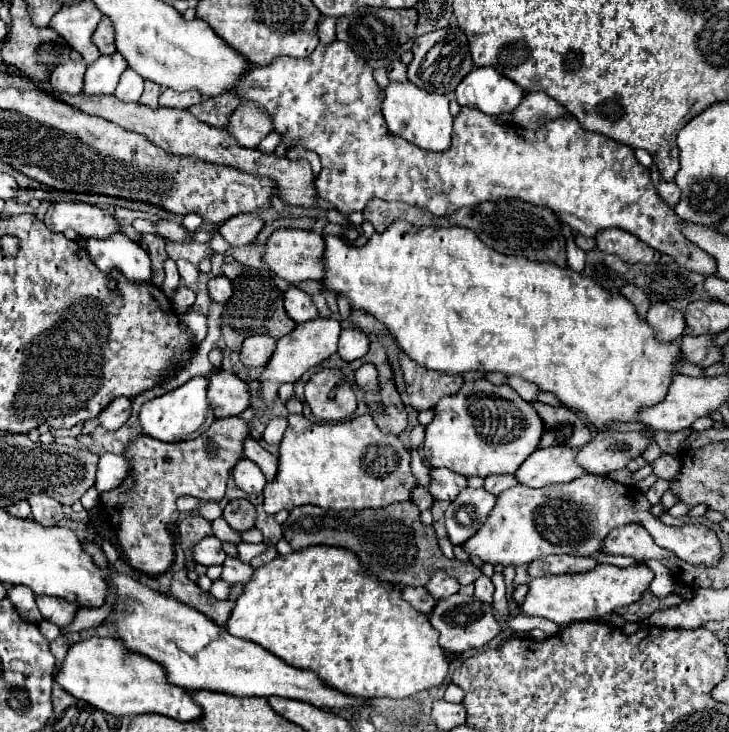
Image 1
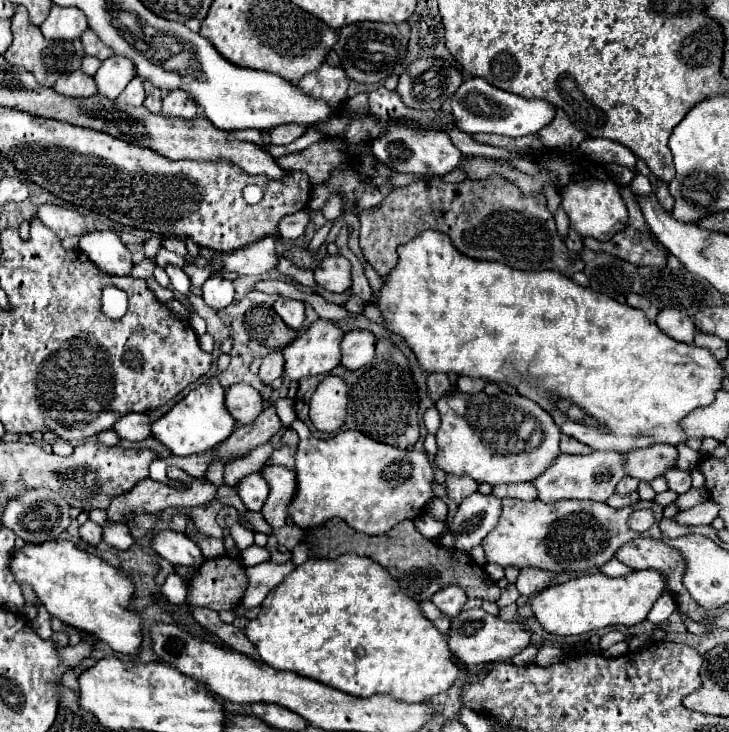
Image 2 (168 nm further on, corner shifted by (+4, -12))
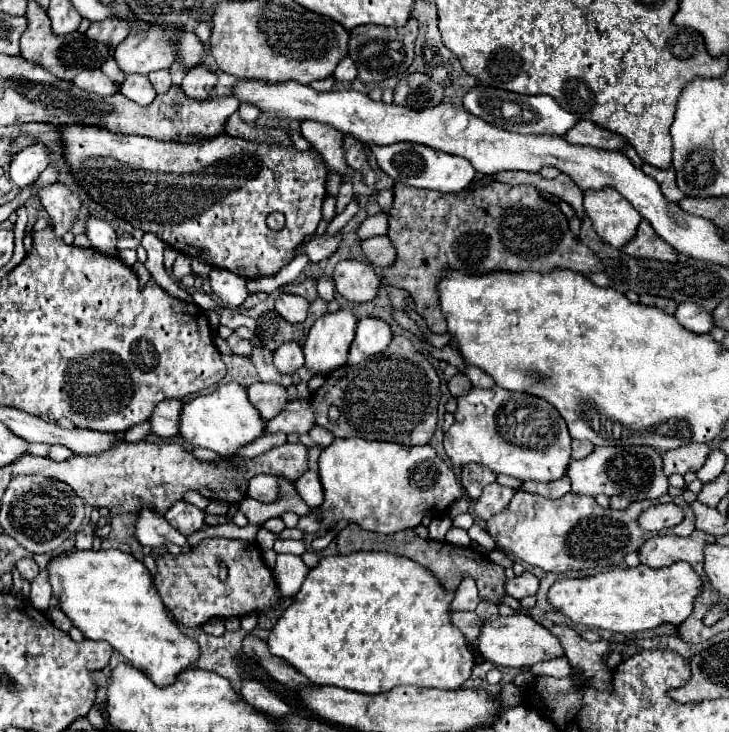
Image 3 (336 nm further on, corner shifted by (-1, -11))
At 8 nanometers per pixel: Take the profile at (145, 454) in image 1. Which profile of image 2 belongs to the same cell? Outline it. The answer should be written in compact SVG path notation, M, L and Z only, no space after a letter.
M274 406L266 408L252 424L238 426L232 432L232 436L228 440L224 440L224 444L218 446L218 452L222 456L220 460L226 464L226 462L230 462L228 456L232 456L232 454L248 454L256 446L268 442L280 428L282 428L282 422L276 414L276 408Z

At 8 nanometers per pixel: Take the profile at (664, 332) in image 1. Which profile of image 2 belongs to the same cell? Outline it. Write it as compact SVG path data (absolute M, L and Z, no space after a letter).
M676 308L662 310L656 318L656 324L660 326L660 330L664 334L672 336L678 342L686 342L686 344L694 342L694 334L696 334L694 322L684 312L680 312Z

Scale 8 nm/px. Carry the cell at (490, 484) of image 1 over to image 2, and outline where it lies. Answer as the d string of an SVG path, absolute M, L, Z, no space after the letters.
M524 482L524 484L498 484L494 486L494 496L498 498L520 498L520 500L534 500L536 498L536 490L532 482Z

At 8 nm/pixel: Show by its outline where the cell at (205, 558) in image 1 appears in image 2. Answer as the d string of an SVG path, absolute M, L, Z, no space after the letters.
M162 530L152 536L152 550L158 552L162 558L166 558L170 564L184 564L198 568L204 562L204 556L200 548L180 532Z

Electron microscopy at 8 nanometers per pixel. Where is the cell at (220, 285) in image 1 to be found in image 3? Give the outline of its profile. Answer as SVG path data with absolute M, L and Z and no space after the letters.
M219 267L211 269L209 285L211 285L213 295L229 307L241 307L247 297L245 279L239 275L233 275L231 271L219 269Z

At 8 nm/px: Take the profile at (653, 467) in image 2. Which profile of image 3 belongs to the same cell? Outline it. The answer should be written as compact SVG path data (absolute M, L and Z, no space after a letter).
M689 443L673 451L663 453L663 473L669 477L673 473L685 475L687 471L699 471L705 463L709 447L703 443Z

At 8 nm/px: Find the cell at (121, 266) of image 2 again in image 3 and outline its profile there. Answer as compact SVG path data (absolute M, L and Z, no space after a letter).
M89 217L85 233L87 233L93 249L97 249L97 251L101 251L105 255L117 251L117 233L109 223Z

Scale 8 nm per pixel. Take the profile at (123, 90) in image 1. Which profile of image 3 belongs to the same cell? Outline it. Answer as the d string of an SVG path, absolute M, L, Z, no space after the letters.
M131 75L131 77L127 77L125 83L121 85L121 93L123 93L125 97L129 97L131 101L139 103L139 105L149 105L149 103L153 103L153 99L155 99L155 95L157 95L157 93L153 91L149 79L143 77L143 75Z

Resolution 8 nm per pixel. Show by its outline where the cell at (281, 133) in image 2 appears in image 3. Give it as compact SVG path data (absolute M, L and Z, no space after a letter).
M301 123L301 135L319 151L323 161L335 169L339 175L345 173L345 161L343 161L343 135L339 131L333 131L333 127L325 127L323 123Z

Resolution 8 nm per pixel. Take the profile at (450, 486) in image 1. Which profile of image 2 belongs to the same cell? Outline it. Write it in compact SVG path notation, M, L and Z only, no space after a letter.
M448 476L448 478L446 478L446 492L448 492L448 496L450 496L452 500L456 500L458 504L460 504L466 496L474 494L476 490L478 490L478 482L472 480L470 476Z

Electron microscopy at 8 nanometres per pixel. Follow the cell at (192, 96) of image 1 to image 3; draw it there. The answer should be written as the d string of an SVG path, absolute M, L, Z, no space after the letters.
M201 65L201 67L195 67L191 69L183 83L181 83L181 91L191 97L191 99L197 99L197 101L205 101L209 99L209 91L213 89L213 85L217 83L217 77L213 71L209 71L207 65Z

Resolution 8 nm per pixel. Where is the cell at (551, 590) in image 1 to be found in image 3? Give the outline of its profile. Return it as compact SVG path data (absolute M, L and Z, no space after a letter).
M677 561L661 569L651 569L645 565L633 569L615 567L591 577L561 579L551 585L547 601L571 623L621 633L639 633L663 623L681 625L693 611L693 601L699 587L699 575L691 569L691 565Z

